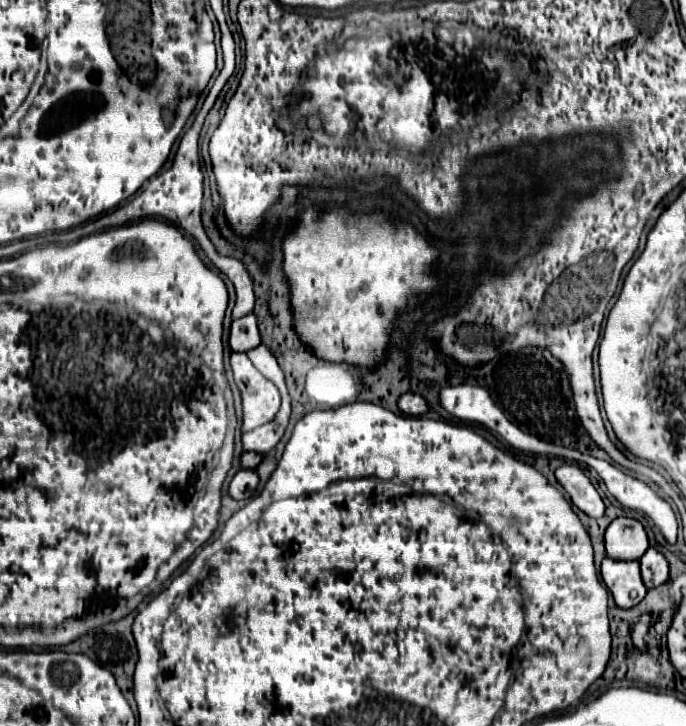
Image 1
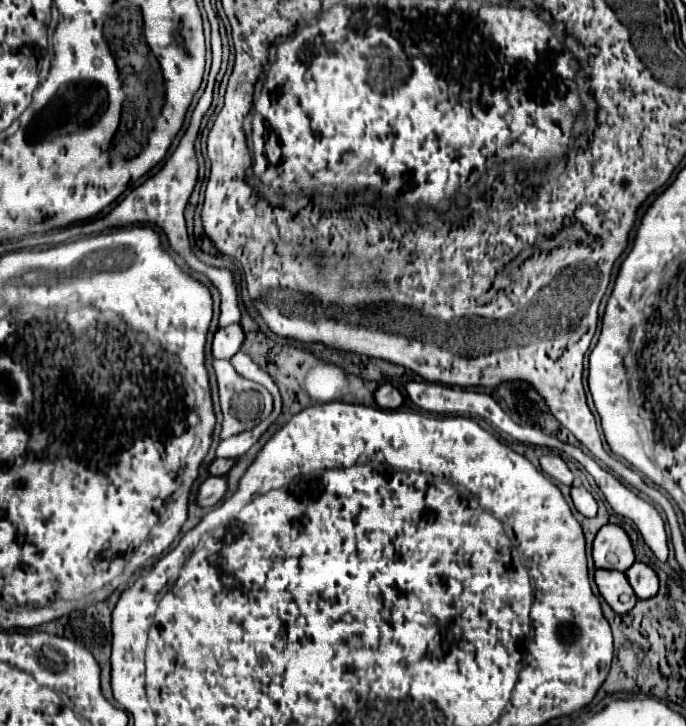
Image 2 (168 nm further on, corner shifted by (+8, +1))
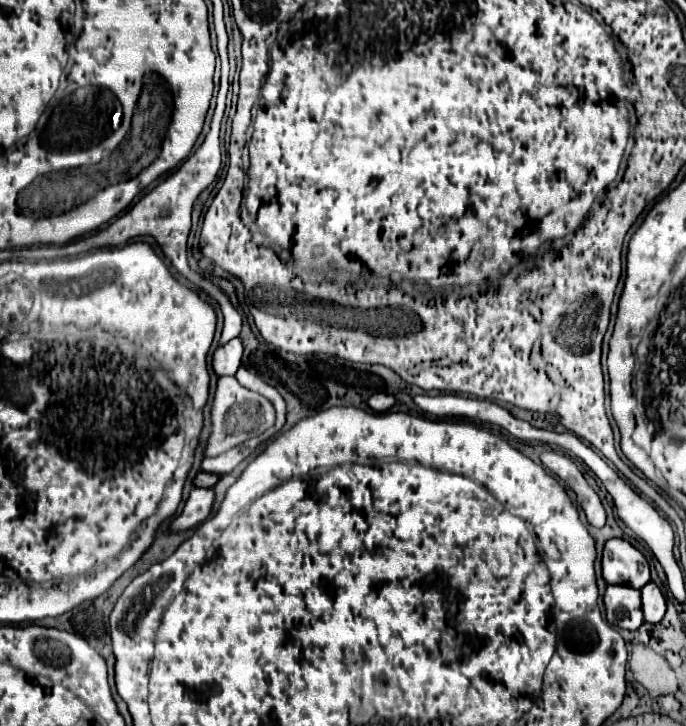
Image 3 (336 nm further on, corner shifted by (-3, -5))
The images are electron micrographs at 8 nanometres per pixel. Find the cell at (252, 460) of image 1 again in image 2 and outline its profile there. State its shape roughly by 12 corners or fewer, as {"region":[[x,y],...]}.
{"region":[[215,459],[207,467],[209,475],[223,477],[235,463],[233,459]]}

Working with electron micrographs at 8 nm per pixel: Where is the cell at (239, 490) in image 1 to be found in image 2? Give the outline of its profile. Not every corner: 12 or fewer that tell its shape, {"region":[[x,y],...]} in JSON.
{"region":[[207,477],[197,489],[195,503],[213,507],[223,499],[227,481]]}

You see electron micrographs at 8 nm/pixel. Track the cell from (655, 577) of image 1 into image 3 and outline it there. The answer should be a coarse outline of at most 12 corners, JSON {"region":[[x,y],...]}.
{"region":[[654,581],[642,587],[642,611],[648,623],[666,613],[666,599]]}

